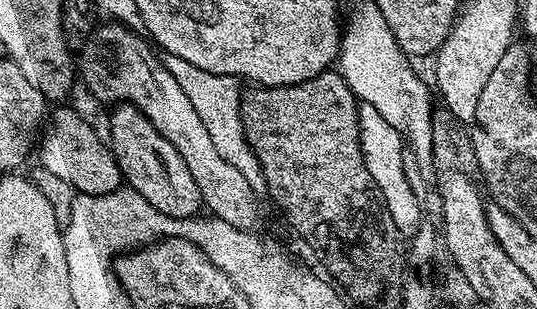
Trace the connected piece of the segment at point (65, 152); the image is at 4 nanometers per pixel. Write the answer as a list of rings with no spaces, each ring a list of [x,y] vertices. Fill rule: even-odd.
[[[70,107],[57,110],[52,117],[50,114],[41,133],[41,144],[37,149],[37,157],[38,153],[40,159],[43,160],[40,161],[42,168],[53,171],[53,175],[65,179],[65,183],[69,183],[76,194],[105,195],[107,192],[118,189],[121,185],[121,174],[108,142],[99,139],[84,119],[81,119],[79,114]]]

